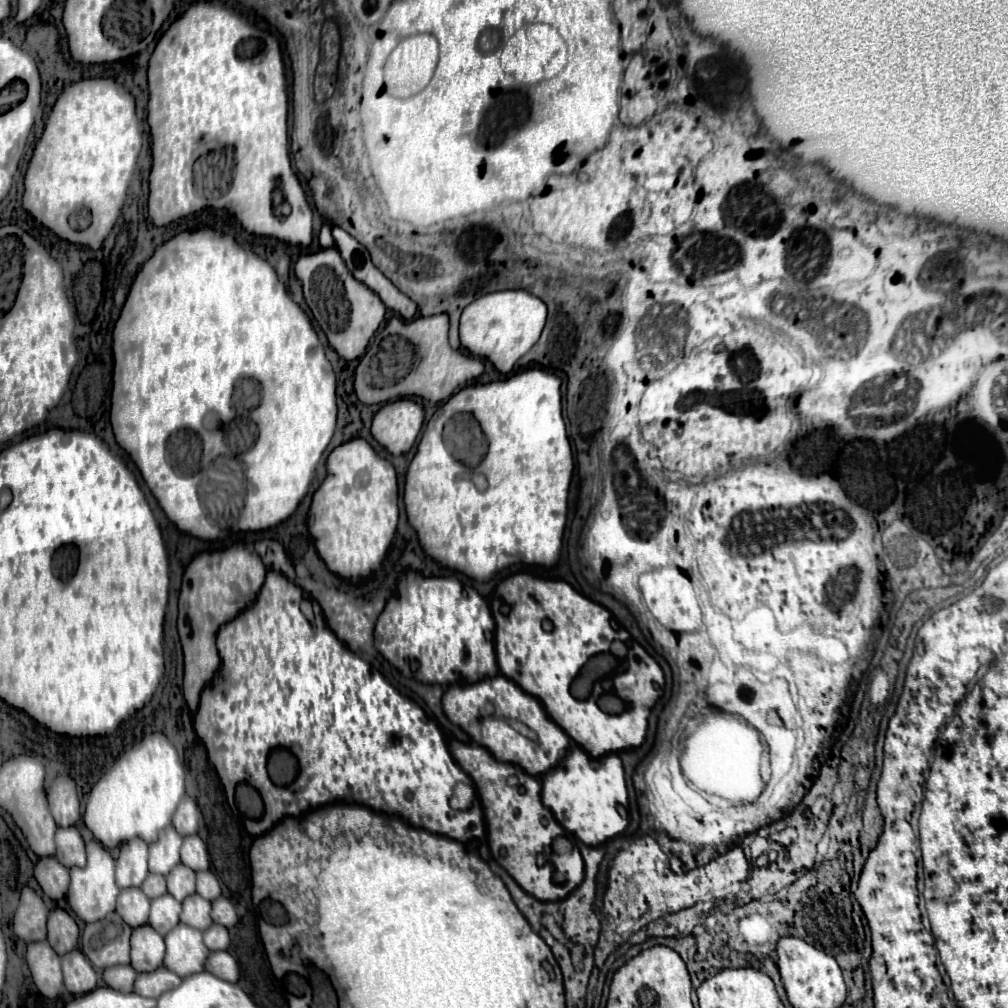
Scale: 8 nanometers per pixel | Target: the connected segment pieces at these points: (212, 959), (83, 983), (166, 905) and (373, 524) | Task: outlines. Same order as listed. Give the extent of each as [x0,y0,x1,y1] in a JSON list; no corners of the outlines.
[[206,952,240,982],[62,950,98,996],[148,894,182,936],[308,438,398,580]]

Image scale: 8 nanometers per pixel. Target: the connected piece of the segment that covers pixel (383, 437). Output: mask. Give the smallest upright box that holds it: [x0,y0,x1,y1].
[372,400,424,454]

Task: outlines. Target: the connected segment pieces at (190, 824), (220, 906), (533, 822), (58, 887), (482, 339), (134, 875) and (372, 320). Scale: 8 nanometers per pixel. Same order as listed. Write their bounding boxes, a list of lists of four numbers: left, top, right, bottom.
[[172,796,200,836],[212,896,238,928],[450,740,584,902],[34,858,70,900],[460,290,546,374],[116,840,148,888],[294,248,386,360]]

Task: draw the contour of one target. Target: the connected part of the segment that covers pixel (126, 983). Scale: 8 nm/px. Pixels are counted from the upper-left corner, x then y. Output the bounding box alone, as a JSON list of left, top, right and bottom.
[104,966,136,992]

